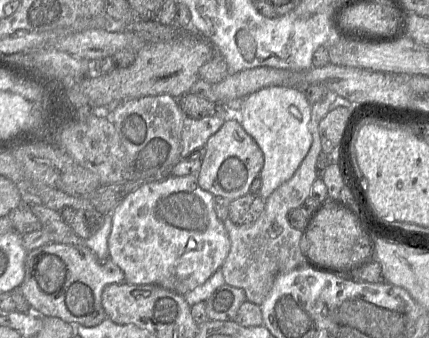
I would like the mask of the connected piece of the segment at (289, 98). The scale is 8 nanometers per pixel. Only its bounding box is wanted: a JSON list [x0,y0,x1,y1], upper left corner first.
[235,87,312,199]

